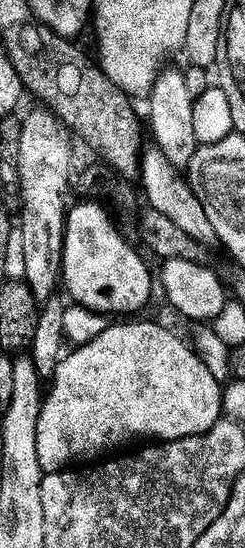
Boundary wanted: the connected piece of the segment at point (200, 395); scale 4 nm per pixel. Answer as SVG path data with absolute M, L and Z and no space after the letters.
M122 320L119 326L114 324L107 325L102 334L96 336L91 342L79 345L77 348L71 349L70 355L67 353L58 364L58 368L53 376L50 392L45 395L42 404L42 416L40 419L40 468L43 475L61 474L75 465L86 464L89 458L101 459L105 450L110 450L113 446L122 446L129 438L134 438L139 434L142 438L150 438L146 440L157 440L159 443L175 442L181 438L191 438L197 434L206 434L212 429L223 417L222 395L224 393L223 383L218 382L208 368L205 367L204 360L198 355L195 347L185 342L182 338L177 338L170 330L165 330L162 326L157 326L154 322L134 322L138 320Z

